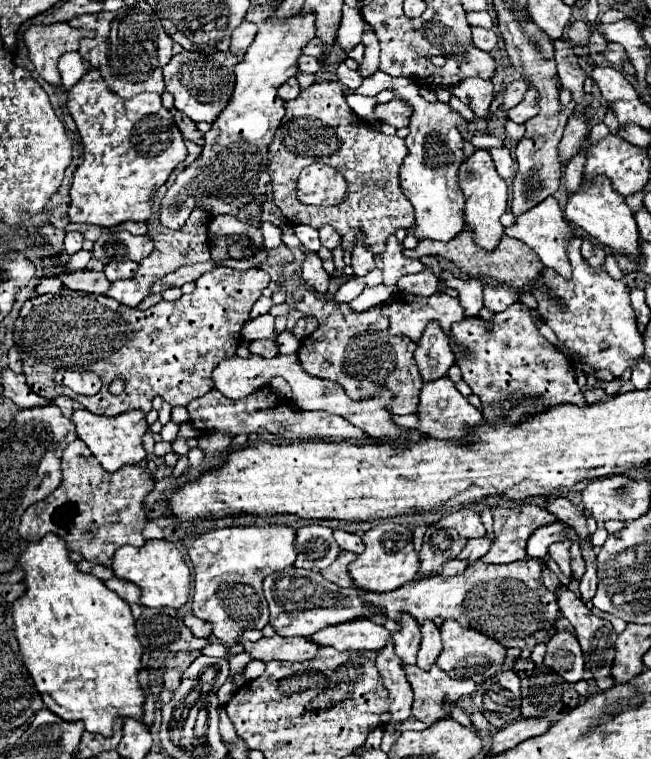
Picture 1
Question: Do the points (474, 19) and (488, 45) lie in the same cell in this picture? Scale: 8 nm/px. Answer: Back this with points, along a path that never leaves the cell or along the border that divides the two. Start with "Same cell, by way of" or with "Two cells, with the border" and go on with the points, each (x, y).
Two cells, with the border (471, 27), (493, 29)

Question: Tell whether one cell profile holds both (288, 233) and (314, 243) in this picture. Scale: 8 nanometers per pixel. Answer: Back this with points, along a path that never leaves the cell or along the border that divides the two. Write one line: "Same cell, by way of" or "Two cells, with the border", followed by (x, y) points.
Two cells, with the border (293, 226), (294, 233), (296, 233), (296, 237), (298, 237), (298, 239), (300, 239), (300, 241), (302, 242), (302, 245), (304, 245), (305, 250)

